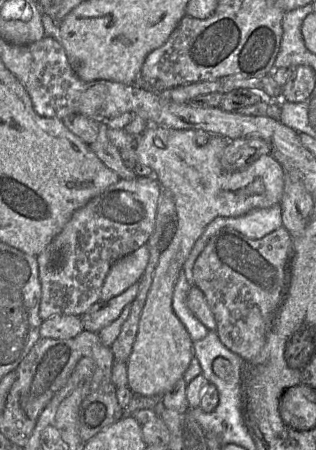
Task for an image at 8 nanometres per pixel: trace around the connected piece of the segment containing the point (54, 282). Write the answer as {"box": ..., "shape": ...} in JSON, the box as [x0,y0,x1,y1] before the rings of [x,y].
{"box":[37,177,162,321],"shape":[[[155,177],[120,179],[74,212],[63,230],[37,256],[42,293],[39,315],[43,321],[54,315],[82,316],[100,300],[102,286],[111,266],[148,242],[155,228],[161,191],[162,187]]]}

